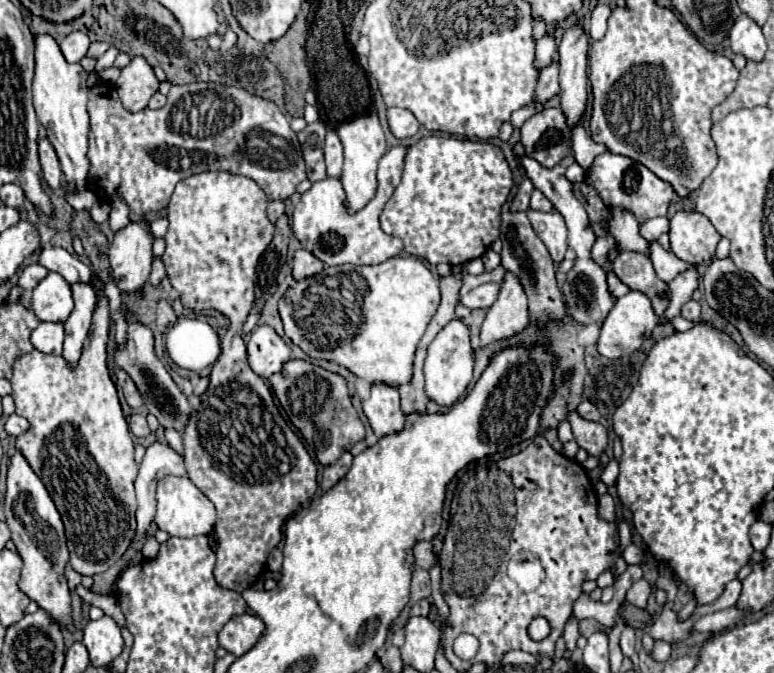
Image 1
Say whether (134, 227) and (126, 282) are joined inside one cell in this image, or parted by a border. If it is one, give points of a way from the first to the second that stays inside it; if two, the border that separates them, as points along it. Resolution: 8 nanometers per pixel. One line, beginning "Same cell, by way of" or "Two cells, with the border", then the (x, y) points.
Same cell, by way of (133, 268)

